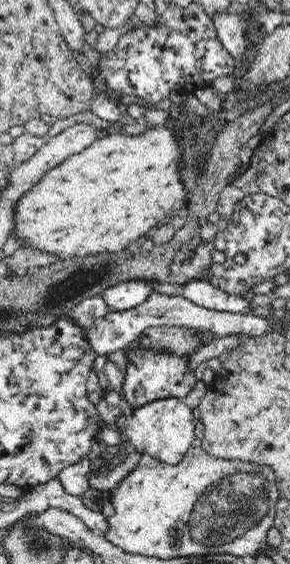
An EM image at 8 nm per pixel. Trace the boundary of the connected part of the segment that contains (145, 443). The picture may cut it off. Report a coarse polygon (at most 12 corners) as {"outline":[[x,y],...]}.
{"outline":[[174,397],[133,409],[130,447],[179,466],[197,418]]}

